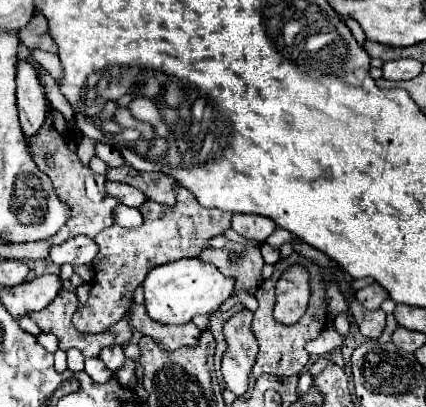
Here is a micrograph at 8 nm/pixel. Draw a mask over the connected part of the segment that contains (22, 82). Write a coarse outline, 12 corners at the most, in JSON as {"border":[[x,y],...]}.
{"border":[[16,63],[22,131],[32,137],[46,119],[46,95],[36,65]]}

